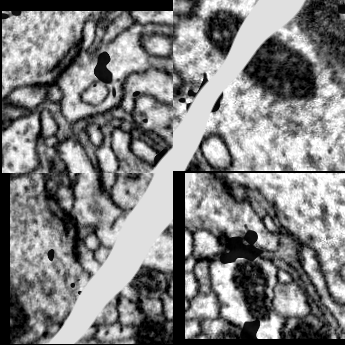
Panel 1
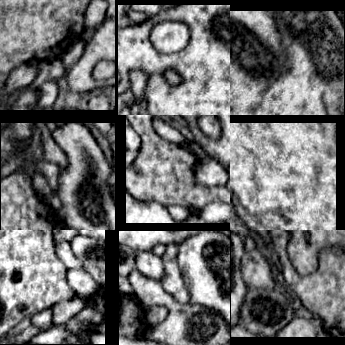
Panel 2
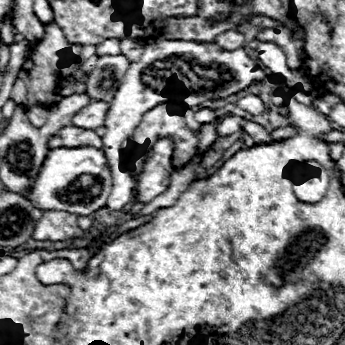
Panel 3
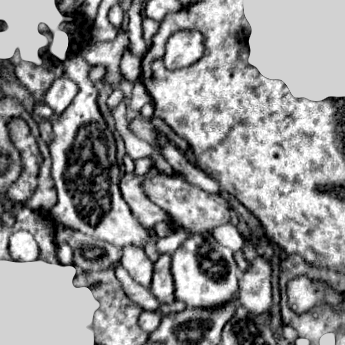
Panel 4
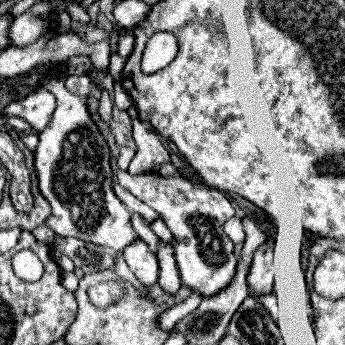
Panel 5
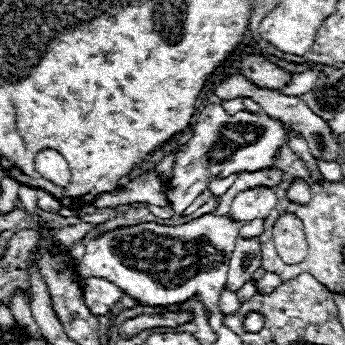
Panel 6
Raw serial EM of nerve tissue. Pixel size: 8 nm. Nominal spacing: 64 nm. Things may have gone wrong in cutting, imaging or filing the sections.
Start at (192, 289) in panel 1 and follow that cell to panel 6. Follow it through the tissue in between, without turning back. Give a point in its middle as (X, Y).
(258, 201)

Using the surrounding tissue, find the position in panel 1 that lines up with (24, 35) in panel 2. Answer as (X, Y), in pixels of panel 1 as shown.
(21, 60)

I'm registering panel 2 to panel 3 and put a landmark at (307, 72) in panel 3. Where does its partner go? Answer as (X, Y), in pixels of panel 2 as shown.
(58, 50)

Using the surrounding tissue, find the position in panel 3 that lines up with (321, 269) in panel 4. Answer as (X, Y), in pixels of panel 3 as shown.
(75, 296)

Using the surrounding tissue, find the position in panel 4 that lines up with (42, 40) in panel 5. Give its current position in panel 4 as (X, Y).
(69, 26)

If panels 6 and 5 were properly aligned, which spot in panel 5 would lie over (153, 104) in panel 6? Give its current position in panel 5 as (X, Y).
(225, 149)

